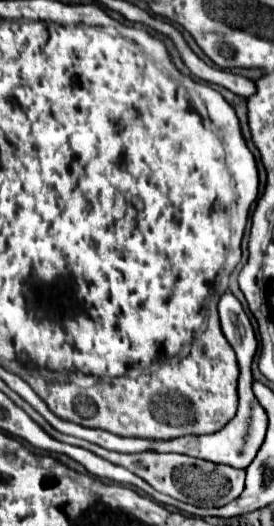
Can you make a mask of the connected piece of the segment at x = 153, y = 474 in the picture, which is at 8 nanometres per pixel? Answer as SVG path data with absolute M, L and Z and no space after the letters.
M75 438L73 444L81 446L81 448L87 448L87 450L91 450L93 454L97 454L101 458L131 470L133 474L143 478L147 484L151 484L155 490L159 490L159 492L163 492L171 498L177 498L181 502L195 504L195 506L225 506L227 502L235 500L245 488L245 470L239 470L239 468L233 468L233 466L213 464L213 462L191 458L191 456L185 456L185 454L159 454L159 452L121 454L121 452L109 452L101 446L95 446L95 444L79 440L79 438Z

